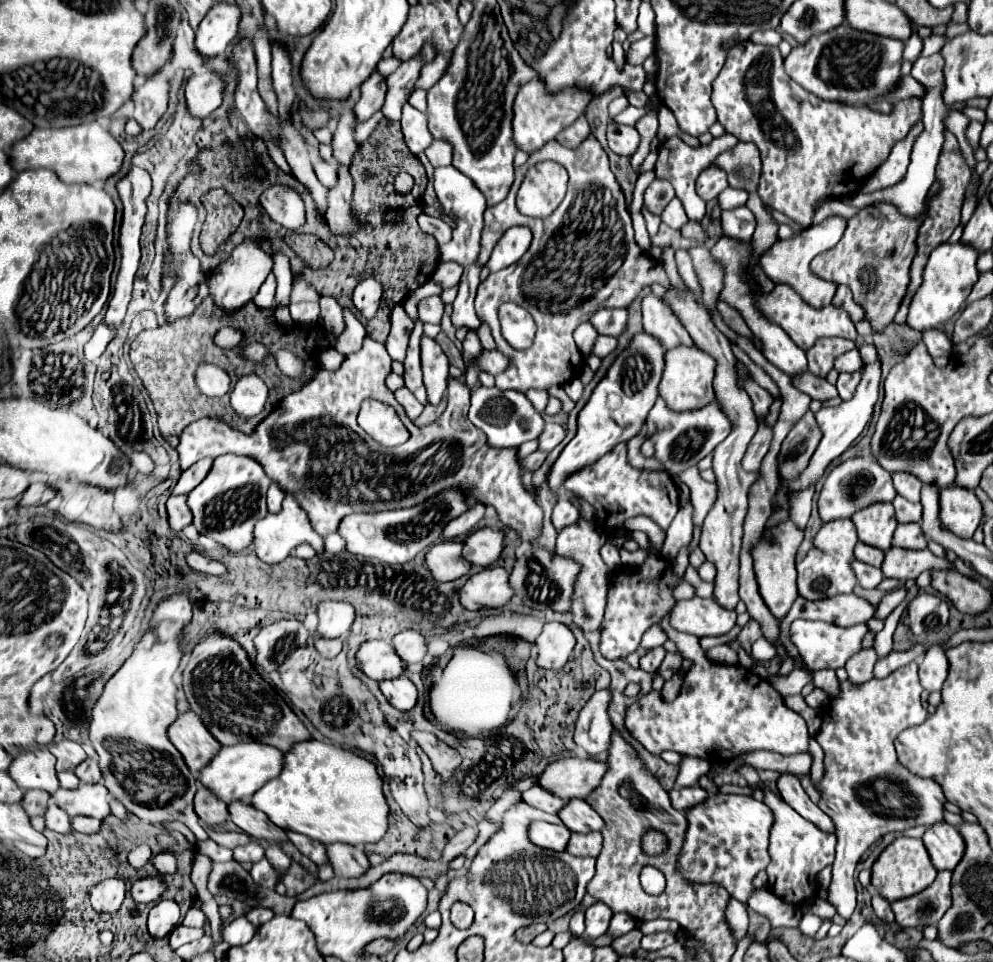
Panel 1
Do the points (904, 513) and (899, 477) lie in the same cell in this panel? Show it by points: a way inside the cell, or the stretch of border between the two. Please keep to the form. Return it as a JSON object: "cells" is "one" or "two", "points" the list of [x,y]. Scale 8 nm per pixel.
{"cells":"two","points":[[897,495],[902,496],[902,498],[905,498],[910,502],[921,503]]}

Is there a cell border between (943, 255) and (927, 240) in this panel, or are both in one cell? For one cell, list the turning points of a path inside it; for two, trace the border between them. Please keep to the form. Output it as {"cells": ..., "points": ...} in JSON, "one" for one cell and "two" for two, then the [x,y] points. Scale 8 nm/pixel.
{"cells":"two","points":[[907,324],[912,298],[922,285],[923,273],[932,250],[937,248],[942,242],[949,241]]}

